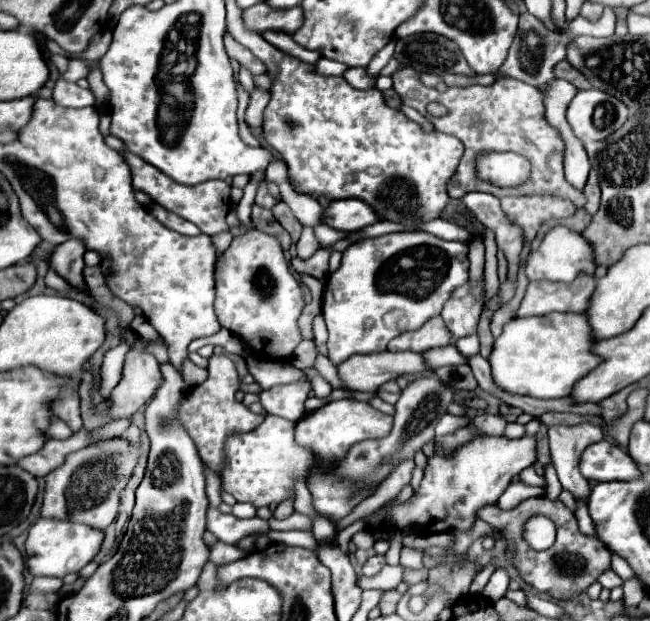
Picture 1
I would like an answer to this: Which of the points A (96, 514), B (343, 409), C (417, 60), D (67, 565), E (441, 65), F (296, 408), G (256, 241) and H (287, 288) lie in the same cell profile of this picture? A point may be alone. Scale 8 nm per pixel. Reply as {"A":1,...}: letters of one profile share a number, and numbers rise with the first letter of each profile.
{"A":1,"B":2,"C":3,"D":4,"E":3,"F":5,"G":6,"H":6}

